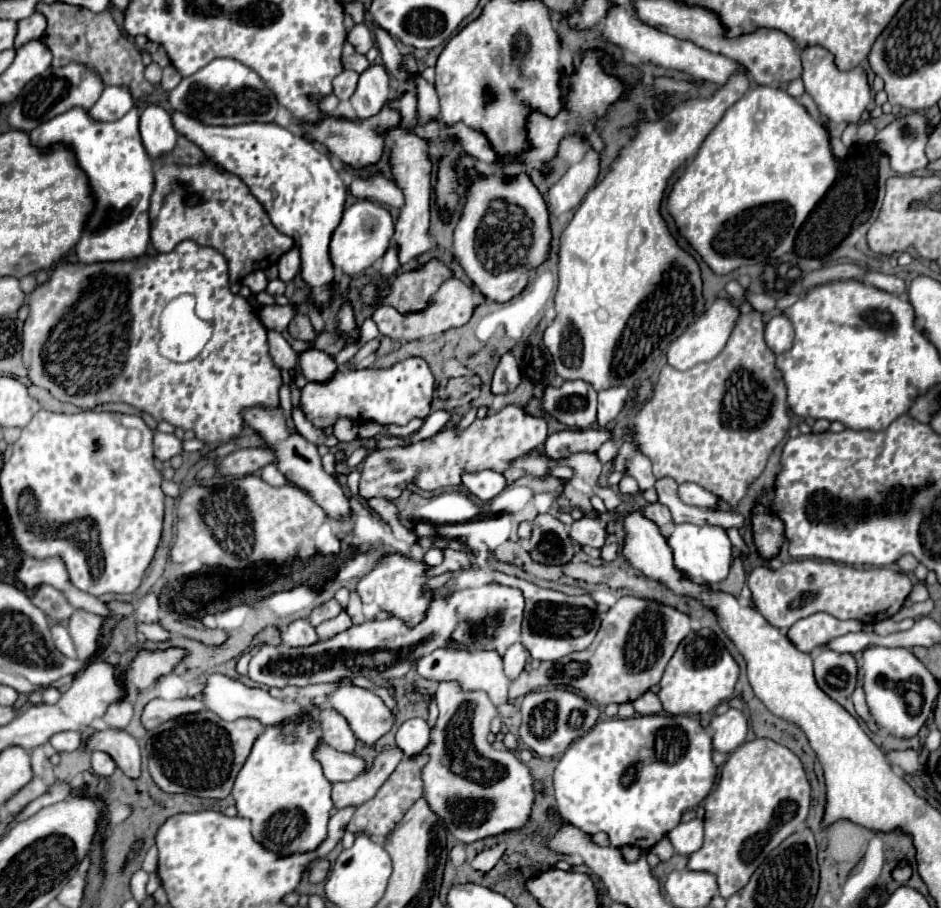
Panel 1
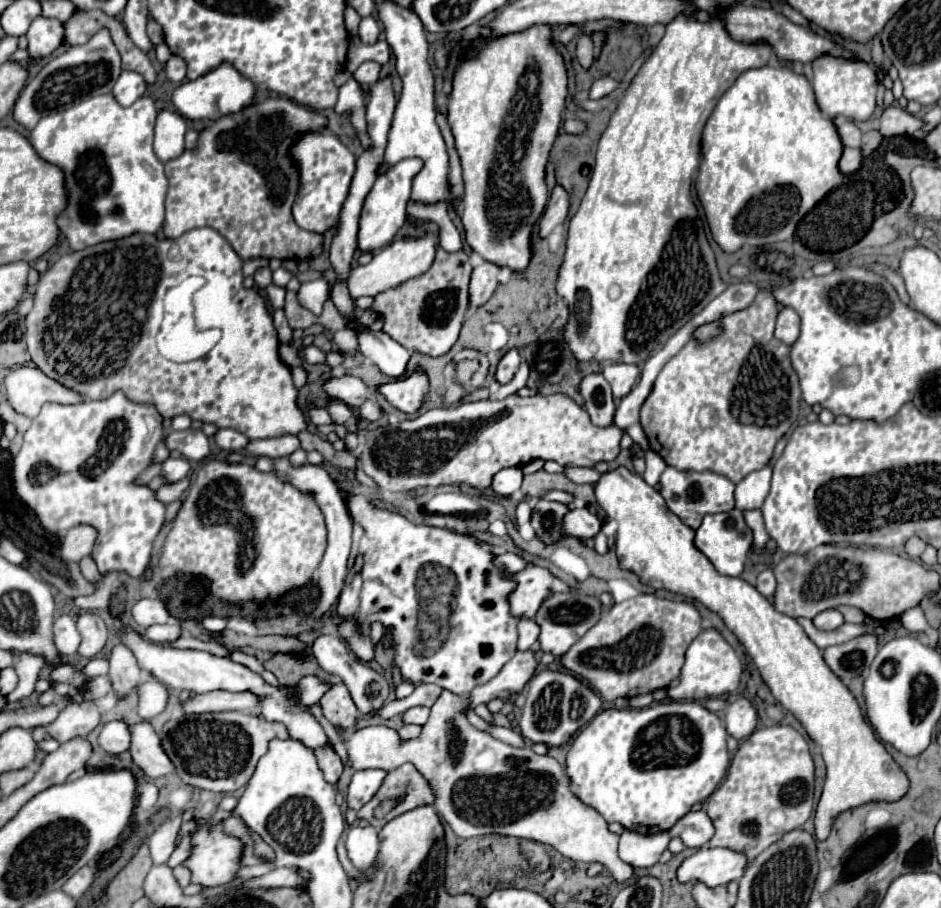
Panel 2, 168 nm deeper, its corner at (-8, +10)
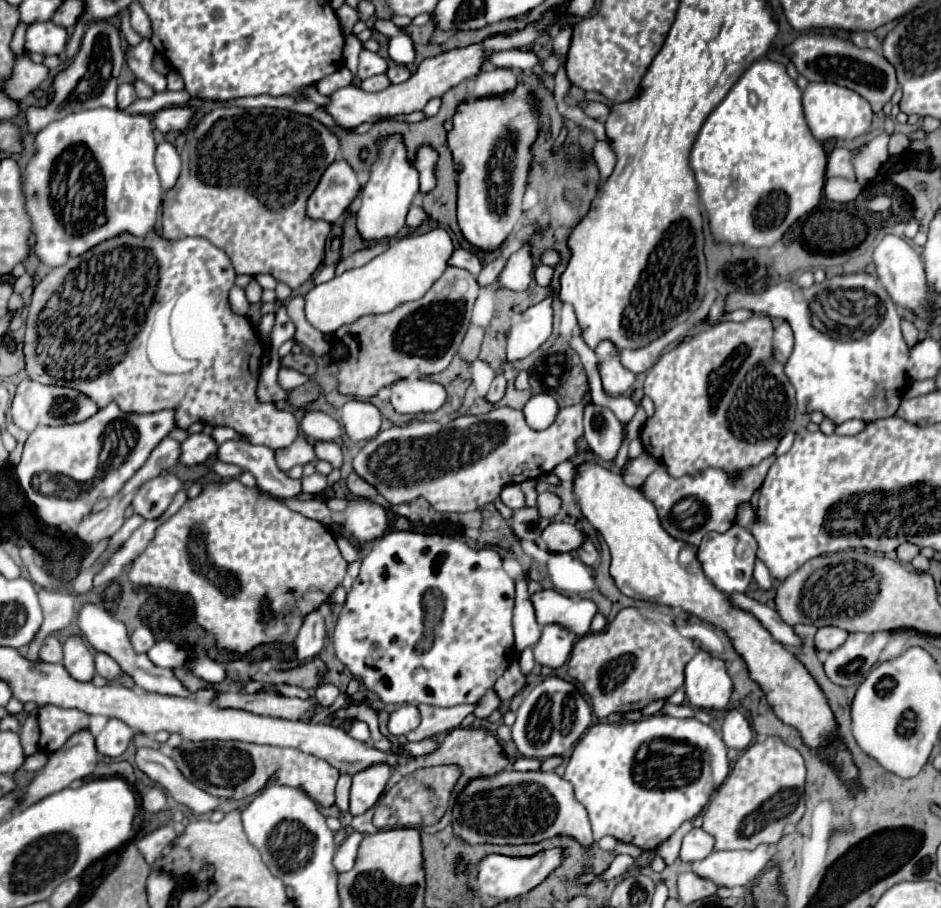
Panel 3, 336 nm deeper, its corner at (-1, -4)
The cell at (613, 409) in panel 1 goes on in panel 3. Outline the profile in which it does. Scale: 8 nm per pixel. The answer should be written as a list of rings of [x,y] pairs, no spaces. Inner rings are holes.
[[[605,339],[595,347],[595,353],[597,353],[597,359],[599,359],[603,389],[613,397],[625,393],[633,385],[635,375],[621,365],[621,361],[619,361],[621,351],[611,341]]]

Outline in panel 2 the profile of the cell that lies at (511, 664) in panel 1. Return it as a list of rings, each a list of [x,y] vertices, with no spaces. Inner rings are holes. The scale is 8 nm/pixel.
[[[532,619],[518,621],[518,651],[528,651],[538,641],[538,625]]]

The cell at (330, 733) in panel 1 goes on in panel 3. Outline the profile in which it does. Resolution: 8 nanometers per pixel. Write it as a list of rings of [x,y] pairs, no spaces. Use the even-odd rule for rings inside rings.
[[[329,683],[319,685],[315,691],[315,697],[317,697],[319,705],[323,705],[323,707],[329,707],[337,699],[337,695],[339,695],[339,689],[335,685],[329,685]]]

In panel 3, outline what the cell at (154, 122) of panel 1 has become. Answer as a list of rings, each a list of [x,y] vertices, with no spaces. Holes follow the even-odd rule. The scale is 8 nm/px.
[[[163,141],[157,147],[155,165],[157,165],[159,177],[161,177],[161,187],[165,191],[169,191],[177,183],[177,177],[179,177],[179,171],[181,171],[181,159],[179,159],[179,153],[177,153],[173,143]]]

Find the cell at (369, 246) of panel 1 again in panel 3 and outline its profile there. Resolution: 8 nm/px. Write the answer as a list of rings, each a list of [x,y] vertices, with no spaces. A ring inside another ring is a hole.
[[[401,133],[387,135],[379,145],[379,157],[371,163],[369,181],[359,195],[359,211],[357,211],[357,229],[363,239],[383,239],[395,237],[405,225],[407,211],[413,199],[419,195],[419,171],[407,157],[407,147]]]

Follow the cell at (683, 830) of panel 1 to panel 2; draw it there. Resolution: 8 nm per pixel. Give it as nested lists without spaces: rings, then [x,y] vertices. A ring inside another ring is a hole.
[[[704,809],[686,813],[670,831],[670,837],[680,837],[686,847],[700,849],[714,835],[714,825]]]

